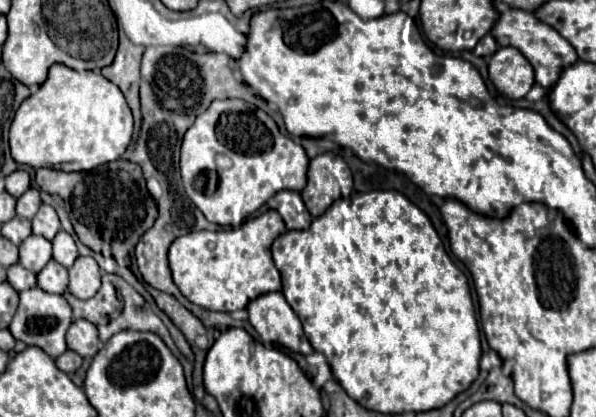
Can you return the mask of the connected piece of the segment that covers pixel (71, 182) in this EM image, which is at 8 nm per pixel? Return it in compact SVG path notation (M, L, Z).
M115 160L105 164L103 174L97 174L97 170L61 172L61 170L41 168L37 170L35 180L43 192L59 194L65 200L65 204L69 206L69 216L77 238L93 252L101 252L101 242L103 242L101 226L103 226L111 232L113 244L125 246L129 250L127 252L129 256L137 244L135 240L145 230L149 230L157 218L157 204L155 200L151 204L151 194L145 188L145 178L141 168L127 160Z

